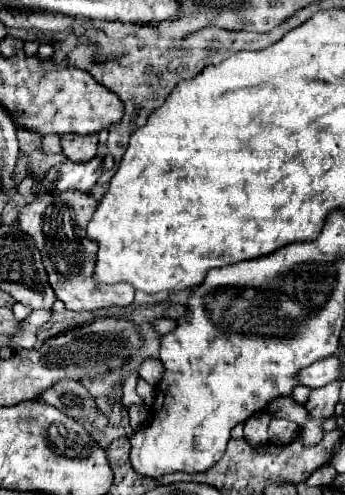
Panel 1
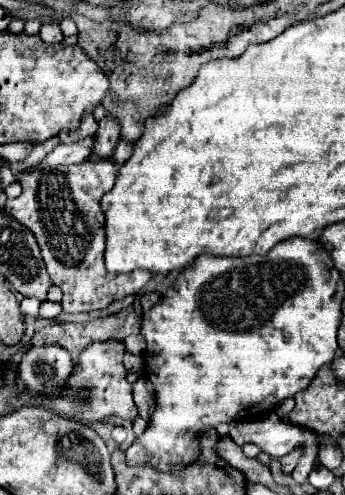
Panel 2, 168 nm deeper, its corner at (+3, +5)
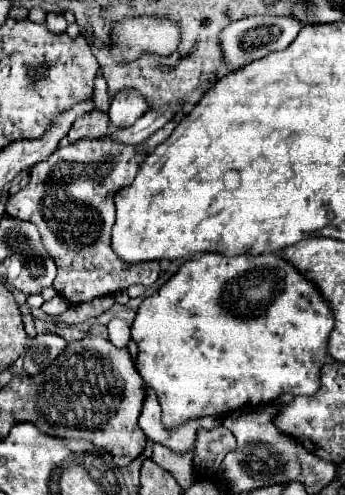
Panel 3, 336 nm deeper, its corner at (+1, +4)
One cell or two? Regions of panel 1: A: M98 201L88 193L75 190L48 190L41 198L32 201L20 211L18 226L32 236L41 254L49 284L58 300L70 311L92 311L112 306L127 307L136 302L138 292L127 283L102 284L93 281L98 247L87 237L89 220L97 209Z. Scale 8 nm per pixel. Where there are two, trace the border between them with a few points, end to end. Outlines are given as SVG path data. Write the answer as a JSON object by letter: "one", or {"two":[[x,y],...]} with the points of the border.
{"A":"one"}

